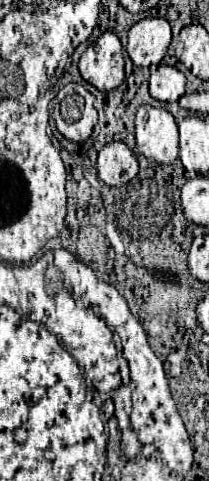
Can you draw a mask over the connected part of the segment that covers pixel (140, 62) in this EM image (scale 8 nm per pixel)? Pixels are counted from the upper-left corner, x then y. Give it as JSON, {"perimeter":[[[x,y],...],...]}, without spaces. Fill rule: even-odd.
{"perimeter":[[[143,18],[129,30],[127,54],[135,66],[157,66],[171,44],[171,26],[165,18]]]}

